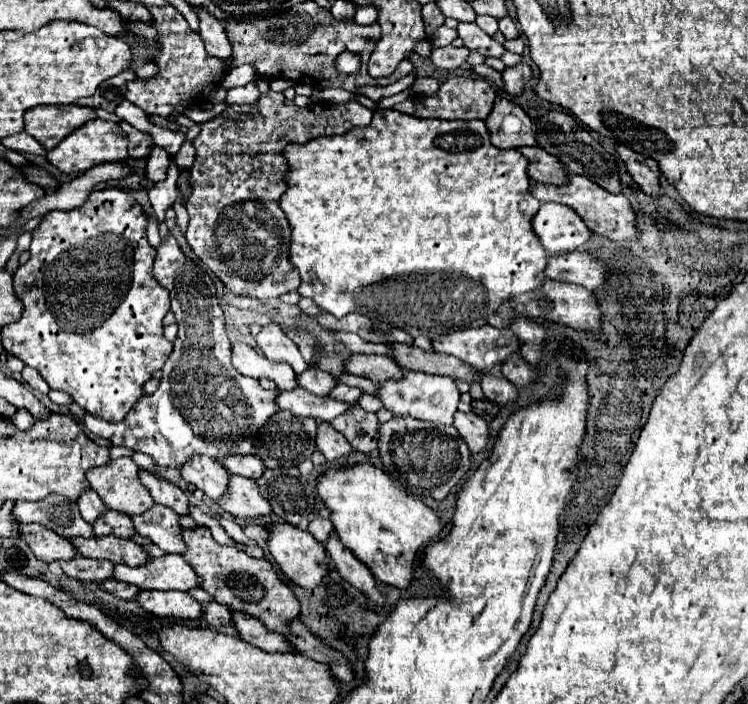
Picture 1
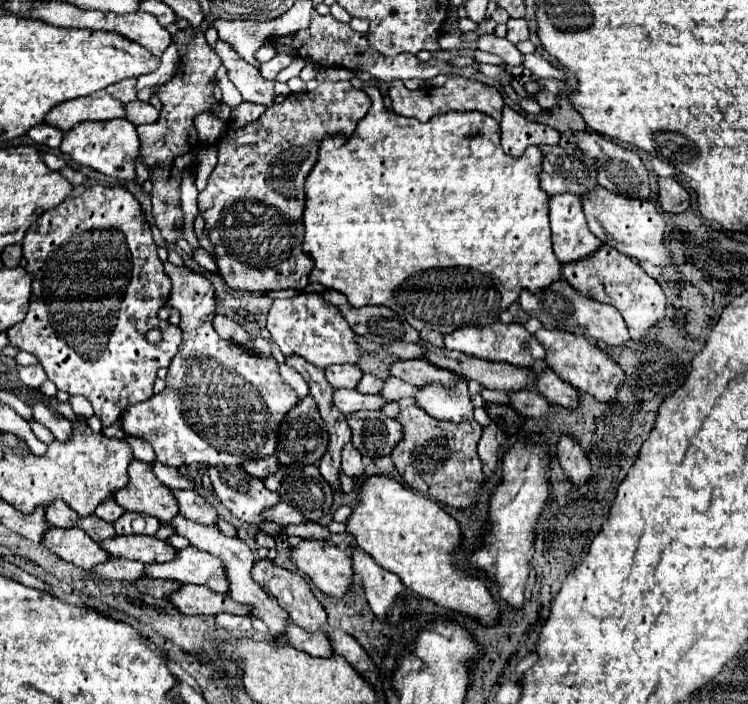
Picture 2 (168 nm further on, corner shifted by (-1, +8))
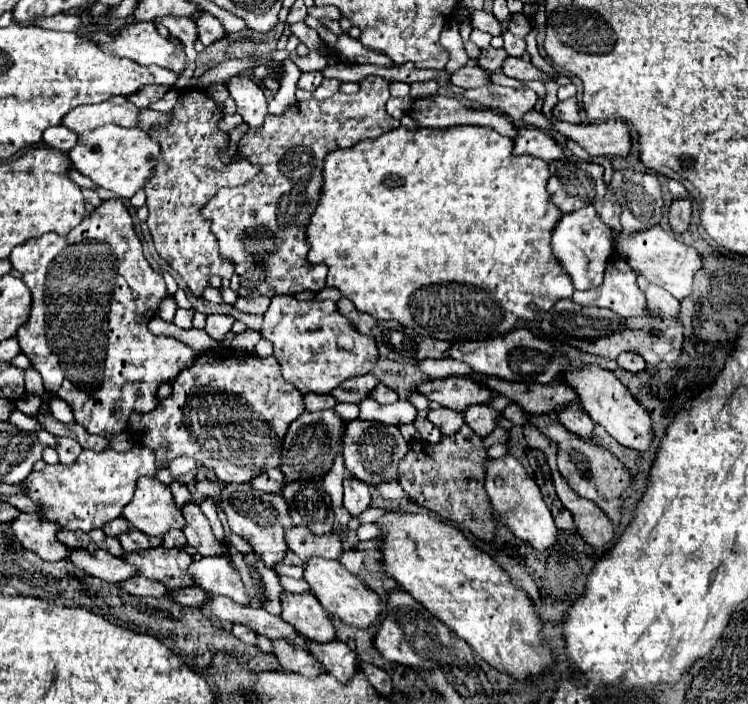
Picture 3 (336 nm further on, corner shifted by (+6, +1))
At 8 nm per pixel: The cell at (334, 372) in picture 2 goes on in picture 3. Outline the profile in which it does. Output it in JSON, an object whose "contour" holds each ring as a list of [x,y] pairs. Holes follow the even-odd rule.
{"contour":[[[371,373],[361,375],[361,377],[351,377],[343,381],[339,387],[335,387],[331,395],[341,403],[359,403],[359,399],[367,397],[367,391],[371,391],[377,383],[379,381]]]}

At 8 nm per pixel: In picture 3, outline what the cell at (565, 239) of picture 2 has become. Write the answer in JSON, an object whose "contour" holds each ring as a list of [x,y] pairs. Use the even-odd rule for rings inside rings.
{"contour":[[[587,205],[587,207],[581,207],[579,211],[565,213],[557,221],[557,225],[553,229],[553,237],[551,237],[551,247],[553,247],[555,259],[559,261],[563,271],[571,277],[575,289],[587,291],[587,289],[597,287],[603,281],[603,271],[607,265],[607,259],[613,253],[613,233],[597,217],[595,207]]]}

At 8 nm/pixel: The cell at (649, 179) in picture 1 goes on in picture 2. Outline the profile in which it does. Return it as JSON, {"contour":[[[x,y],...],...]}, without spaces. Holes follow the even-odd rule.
{"contour":[[[658,178],[660,184],[660,204],[662,210],[668,214],[682,214],[690,208],[690,194],[682,184],[678,184],[674,178]]]}

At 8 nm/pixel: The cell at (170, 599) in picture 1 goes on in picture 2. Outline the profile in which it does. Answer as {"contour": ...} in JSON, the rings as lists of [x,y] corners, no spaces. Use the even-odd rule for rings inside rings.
{"contour":[[[184,584],[168,600],[176,604],[182,614],[214,616],[218,612],[228,612],[228,614],[238,614],[238,616],[252,616],[250,606],[238,604],[234,598],[230,598],[230,594],[218,594],[206,586]]]}

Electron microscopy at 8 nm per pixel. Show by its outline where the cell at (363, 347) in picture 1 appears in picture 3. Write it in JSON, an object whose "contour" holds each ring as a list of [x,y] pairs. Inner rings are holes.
{"contour":[[[441,357],[441,359],[423,359],[417,363],[417,369],[421,369],[427,377],[435,379],[435,377],[449,377],[449,375],[459,375],[459,377],[467,377],[471,373],[471,367],[467,367],[465,363]]]}

